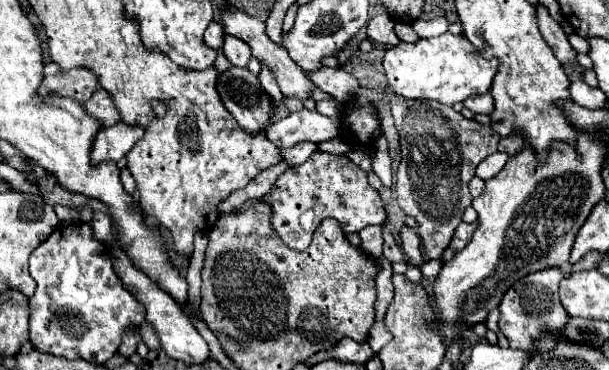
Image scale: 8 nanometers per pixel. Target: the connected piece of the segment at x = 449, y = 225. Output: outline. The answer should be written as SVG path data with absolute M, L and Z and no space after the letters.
M392 96L390 106L402 148L402 160L396 172L398 204L406 214L416 218L424 254L428 258L440 258L456 226L462 222L464 210L472 204L468 182L476 174L476 166L496 152L500 136L490 126L466 120L452 106L436 100Z

